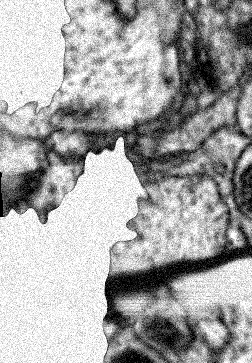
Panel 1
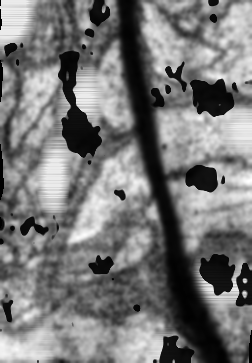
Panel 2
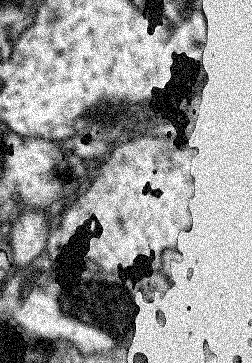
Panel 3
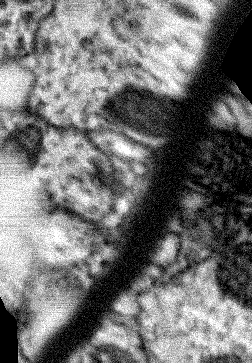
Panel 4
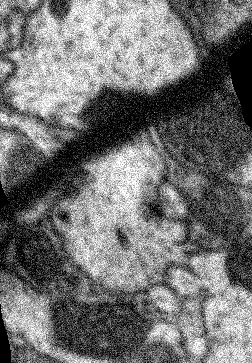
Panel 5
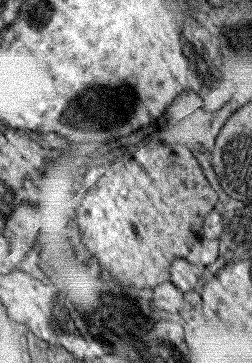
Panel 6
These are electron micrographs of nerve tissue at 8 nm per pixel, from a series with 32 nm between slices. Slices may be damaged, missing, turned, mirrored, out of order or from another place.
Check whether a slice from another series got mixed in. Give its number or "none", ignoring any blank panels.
2

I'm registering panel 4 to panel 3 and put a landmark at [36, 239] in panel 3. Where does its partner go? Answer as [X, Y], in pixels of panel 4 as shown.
[69, 249]

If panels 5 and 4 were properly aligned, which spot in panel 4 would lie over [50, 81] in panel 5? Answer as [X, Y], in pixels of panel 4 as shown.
[72, 83]

